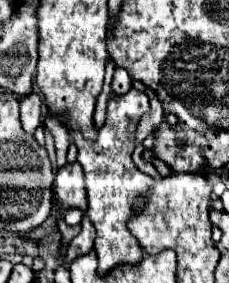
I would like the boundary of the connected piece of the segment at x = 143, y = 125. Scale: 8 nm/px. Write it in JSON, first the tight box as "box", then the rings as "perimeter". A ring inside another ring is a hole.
{"box":[137,86,163,144],"perimeter":[[[147,86],[145,88],[145,94],[149,96],[149,104],[151,104],[151,110],[141,118],[139,126],[137,126],[137,144],[141,144],[153,130],[159,128],[159,124],[163,122],[163,106],[157,98],[157,94]]]}

